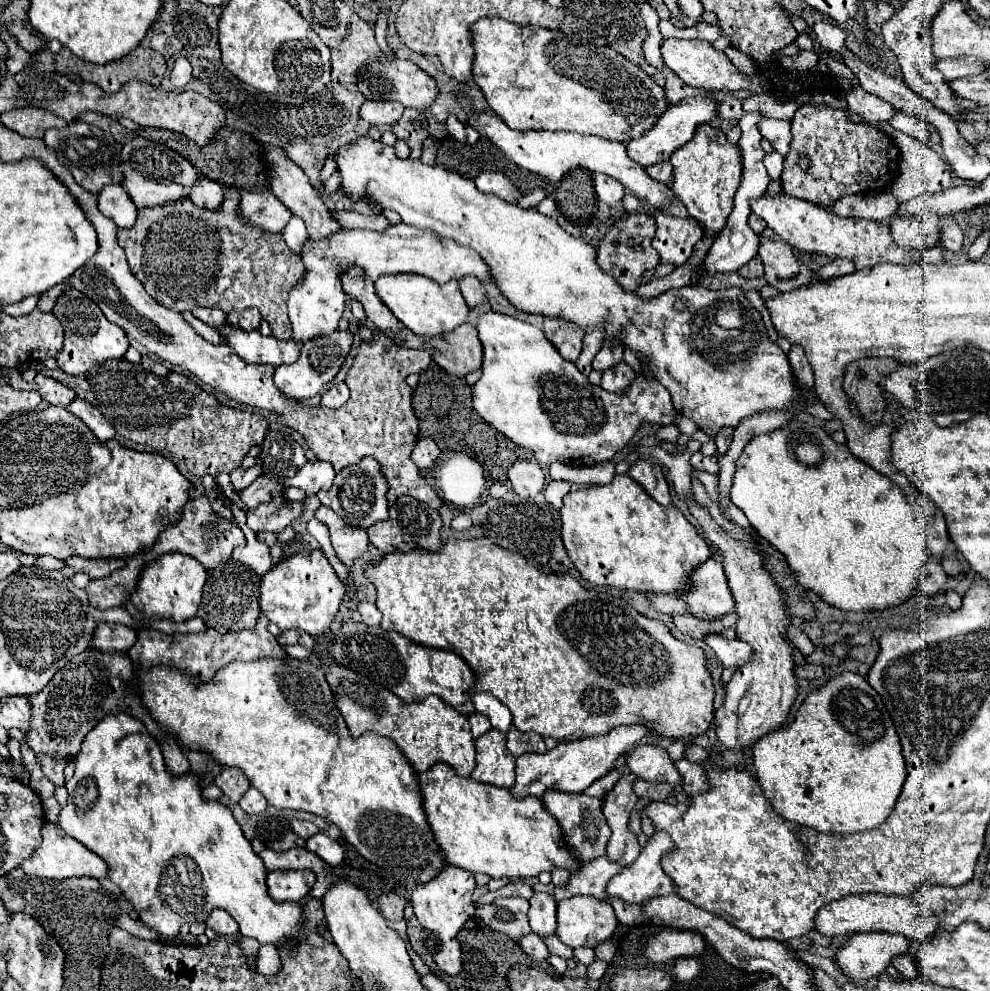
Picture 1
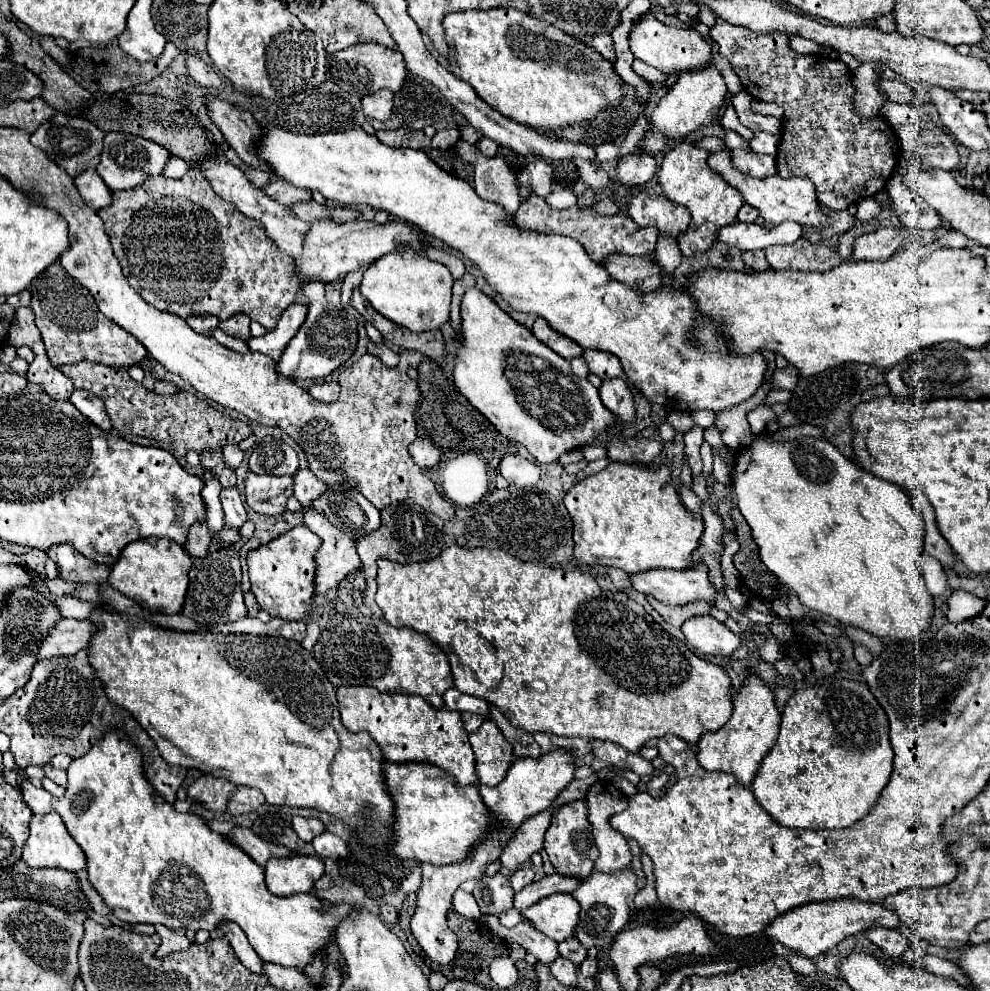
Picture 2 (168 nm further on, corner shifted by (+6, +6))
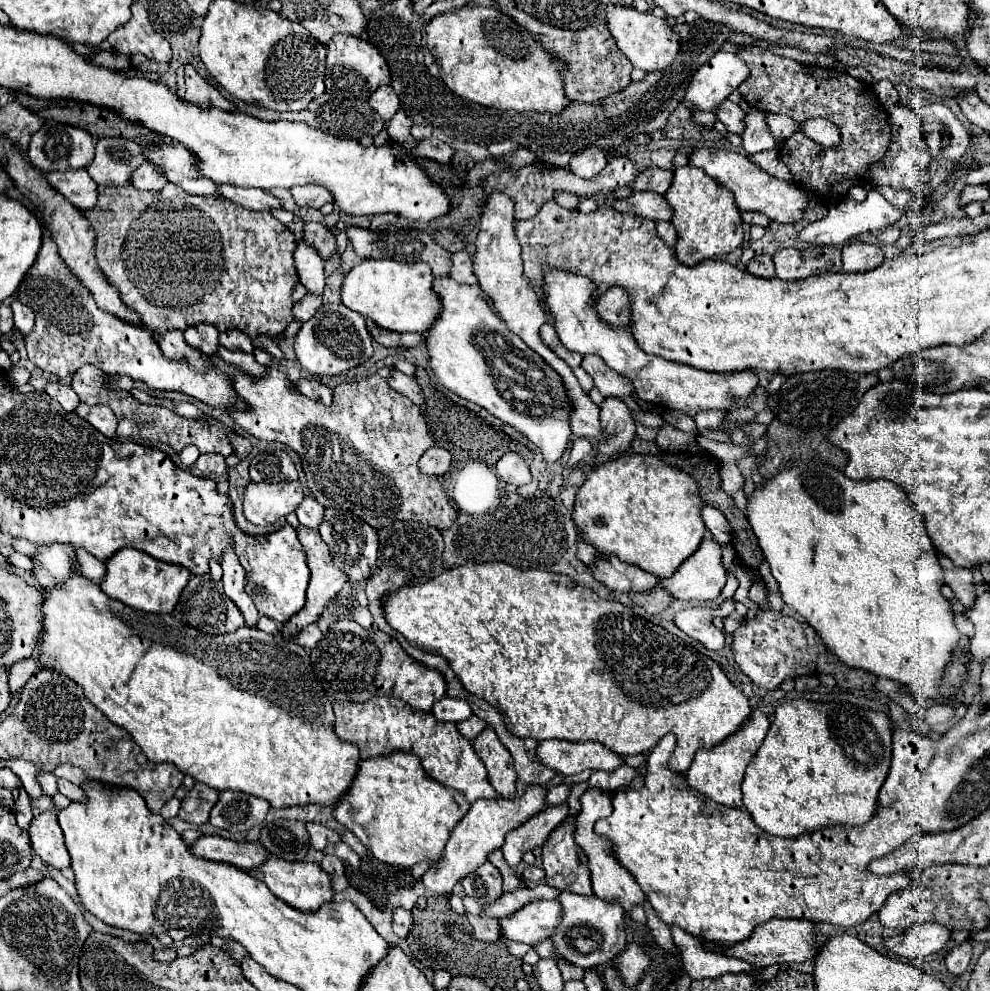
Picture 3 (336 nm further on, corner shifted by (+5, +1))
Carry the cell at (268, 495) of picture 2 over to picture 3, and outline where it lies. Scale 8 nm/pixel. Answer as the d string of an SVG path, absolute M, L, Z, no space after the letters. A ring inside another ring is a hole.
M298 480L280 484L250 482L244 492L244 514L252 524L268 526L294 512L302 500L304 490Z

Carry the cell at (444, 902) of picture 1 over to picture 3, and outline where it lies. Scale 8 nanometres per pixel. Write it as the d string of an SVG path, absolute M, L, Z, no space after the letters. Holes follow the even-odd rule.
M530 786L524 796L514 798L514 800L504 800L504 798L476 800L470 806L470 810L466 812L466 816L458 822L458 826L454 826L454 830L452 830L452 834L444 846L440 862L430 866L428 872L422 876L422 882L438 894L450 894L452 886L456 882L460 882L466 874L474 872L482 862L486 862L486 858L492 850L502 846L504 836L510 830L518 828L522 822L536 816L544 808L544 796L546 796L544 788Z

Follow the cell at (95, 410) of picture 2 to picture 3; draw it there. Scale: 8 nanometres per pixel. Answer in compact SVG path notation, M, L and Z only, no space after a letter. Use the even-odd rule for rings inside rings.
M80 404L76 408L76 414L80 418L84 418L88 424L92 424L94 428L98 428L104 436L114 438L116 416L114 416L114 412L108 406L86 406L86 404Z

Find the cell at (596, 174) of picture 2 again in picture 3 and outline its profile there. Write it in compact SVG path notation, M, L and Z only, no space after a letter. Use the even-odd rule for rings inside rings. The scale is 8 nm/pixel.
M586 148L572 156L570 168L580 178L594 178L606 166L606 154L600 148Z

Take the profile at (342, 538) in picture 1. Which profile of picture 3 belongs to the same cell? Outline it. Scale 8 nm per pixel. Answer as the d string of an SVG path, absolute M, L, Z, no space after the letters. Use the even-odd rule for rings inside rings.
M300 526L300 528L298 528L298 538L300 538L300 544L302 544L302 548L304 548L304 552L306 552L306 562L308 562L308 568L310 568L310 584L308 584L308 590L306 590L306 604L304 604L304 608L302 608L296 616L292 616L292 618L282 626L282 630L280 630L280 632L282 632L282 638L286 638L286 640L292 640L294 634L298 634L304 626L316 622L316 620L320 618L322 610L326 608L326 604L328 604L328 602L342 590L342 586L346 584L344 572L340 572L340 570L332 564L330 554L328 554L328 546L322 542L322 538L320 538L318 532L312 532L312 530L308 530L308 528Z

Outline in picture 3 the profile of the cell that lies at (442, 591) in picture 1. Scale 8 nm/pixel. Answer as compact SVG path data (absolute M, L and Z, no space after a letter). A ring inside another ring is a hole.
M506 562L466 564L466 566L460 566L454 570L444 570L438 578L434 578L430 582L416 584L416 586L404 586L404 590L396 590L394 594L390 594L386 598L384 608L386 608L384 612L386 612L388 624L392 628L396 628L404 638L408 638L410 646L444 656L450 662L456 676L462 680L464 688L470 694L490 702L502 714L508 730L512 734L516 734L518 738L534 738L534 740L560 738L560 740L568 740L568 742L600 742L608 750L612 750L620 756L628 756L628 754L646 754L648 750L652 750L652 746L656 746L660 742L660 738L664 734L672 732L676 736L676 750L672 754L669 767L678 774L684 774L690 768L694 754L702 748L702 744L704 744L704 750L710 750L710 748L722 744L728 736L732 736L736 730L740 730L742 724L752 714L748 698L726 678L726 674L722 672L718 662L714 662L708 654L704 654L700 650L700 646L694 646L694 644L682 640L680 636L674 636L666 628L656 626L648 620L644 620L642 616L636 616L636 612L632 608L624 606L622 602L602 600L592 588L584 588L584 586L572 582L570 578L562 578L562 576L556 576L550 572L518 570Z

